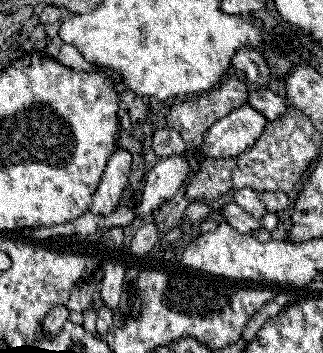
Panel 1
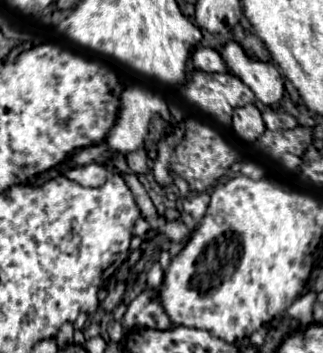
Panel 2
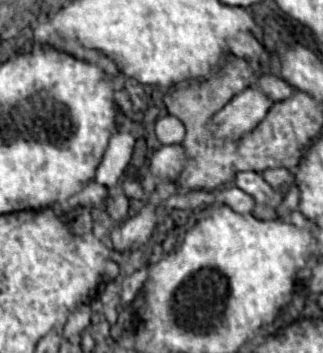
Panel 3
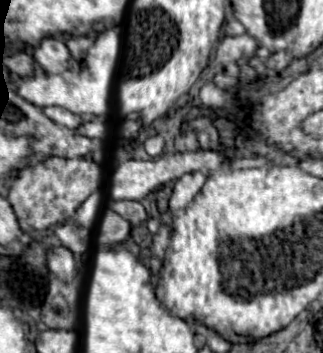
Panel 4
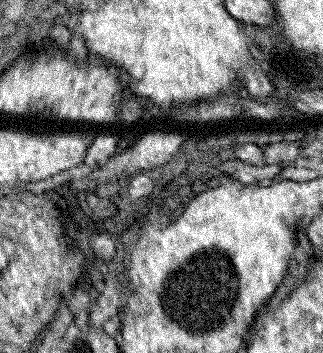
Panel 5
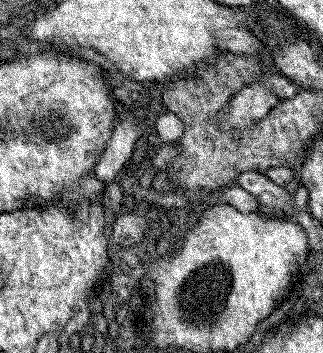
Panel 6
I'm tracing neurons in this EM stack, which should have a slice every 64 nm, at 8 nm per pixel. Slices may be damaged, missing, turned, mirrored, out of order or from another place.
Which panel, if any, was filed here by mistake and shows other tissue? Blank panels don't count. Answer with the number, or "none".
none

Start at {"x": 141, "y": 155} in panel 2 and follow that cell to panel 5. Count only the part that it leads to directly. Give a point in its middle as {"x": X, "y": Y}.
{"x": 107, "y": 189}

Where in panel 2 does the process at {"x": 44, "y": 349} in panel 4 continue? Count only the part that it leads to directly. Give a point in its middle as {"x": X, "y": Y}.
{"x": 216, "y": 7}

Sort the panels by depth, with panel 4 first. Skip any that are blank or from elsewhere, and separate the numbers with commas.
4, 5, 1, 3, 6, 2

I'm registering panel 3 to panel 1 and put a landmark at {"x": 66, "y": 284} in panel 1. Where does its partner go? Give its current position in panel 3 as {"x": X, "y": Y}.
{"x": 62, "y": 305}

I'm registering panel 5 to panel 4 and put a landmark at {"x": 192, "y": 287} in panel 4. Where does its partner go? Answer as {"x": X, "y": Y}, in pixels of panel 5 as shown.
{"x": 88, "y": 95}

